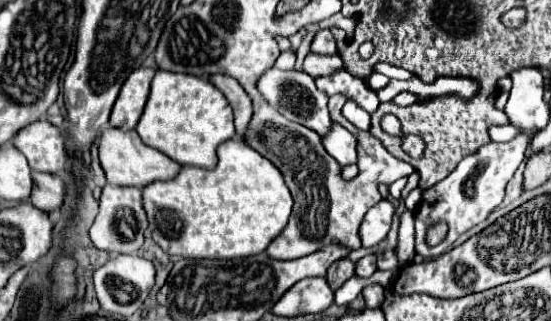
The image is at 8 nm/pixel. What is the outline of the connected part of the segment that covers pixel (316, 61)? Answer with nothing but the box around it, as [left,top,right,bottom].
[304,52,342,78]

